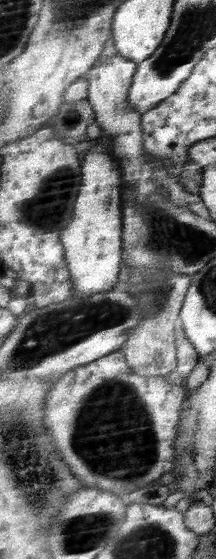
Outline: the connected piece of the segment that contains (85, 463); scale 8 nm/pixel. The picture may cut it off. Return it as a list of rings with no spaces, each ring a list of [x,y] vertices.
[[[113,353],[79,367],[57,381],[47,397],[45,426],[49,433],[55,433],[59,449],[67,455],[67,463],[75,467],[79,479],[83,479],[89,487],[101,487],[127,498],[130,493],[159,481],[177,466],[175,444],[179,439],[183,404],[190,393],[187,381],[173,384],[164,376],[141,376],[134,371],[127,354]]]

